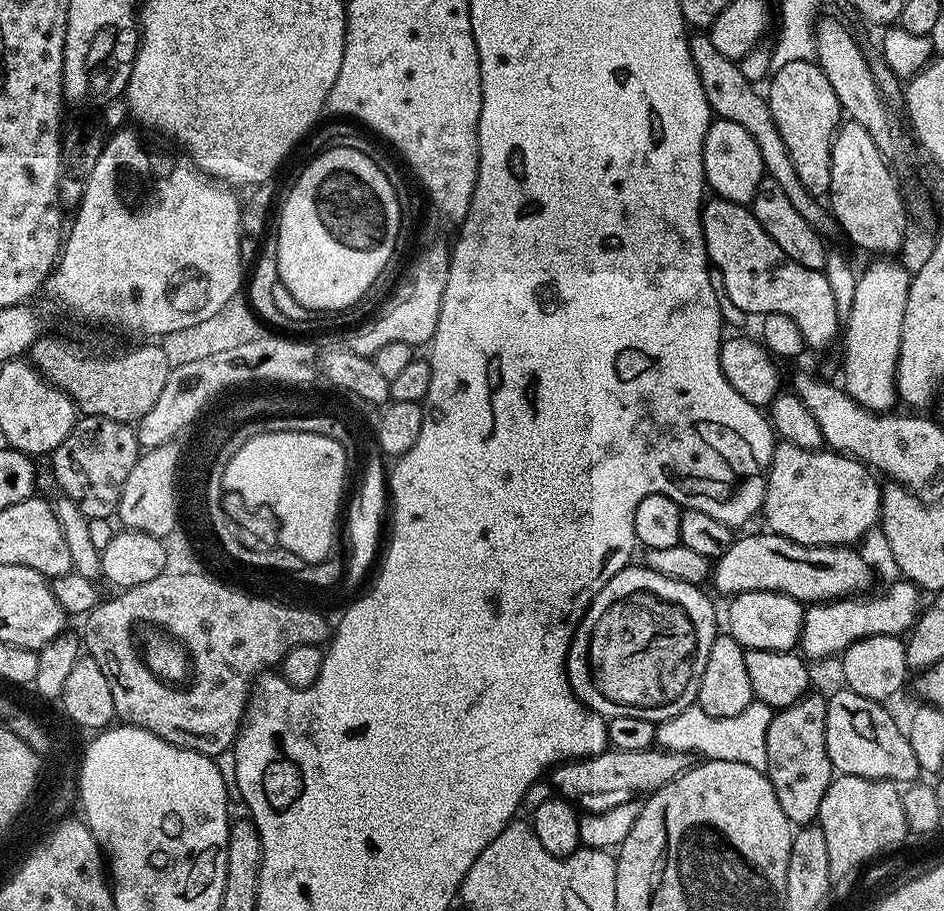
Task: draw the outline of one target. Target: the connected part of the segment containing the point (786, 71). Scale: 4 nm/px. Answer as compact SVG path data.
M806 60L789 62L771 73L766 87L766 99L770 114L774 114L774 126L778 126L778 134L782 134L786 150L790 150L790 158L794 161L794 170L798 170L802 186L806 186L806 190L817 198L827 197L832 181L832 143L836 129L842 123L842 109L838 94L834 94L834 86L830 86L818 63Z

